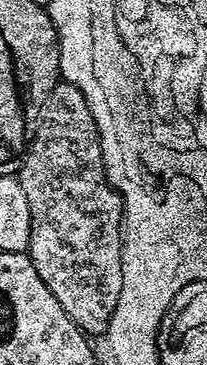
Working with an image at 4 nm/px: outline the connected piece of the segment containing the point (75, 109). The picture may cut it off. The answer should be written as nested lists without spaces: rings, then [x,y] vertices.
[[[65,82],[59,84],[48,94],[47,98],[40,105],[42,113],[38,116],[38,125],[33,125],[32,139],[21,157],[22,169],[17,173],[20,186],[24,186],[24,195],[28,197],[28,210],[32,210],[32,234],[30,235],[30,247],[28,255],[30,261],[36,266],[36,274],[44,278],[44,286],[52,290],[56,297],[56,302],[64,306],[64,314],[76,322],[76,326],[87,334],[105,333],[110,326],[112,312],[116,310],[116,301],[120,299],[120,286],[122,285],[122,195],[115,190],[114,185],[106,178],[106,167],[102,161],[102,151],[100,150],[100,138],[96,130],[96,122],[92,118],[92,110],[88,110],[88,102],[76,86]]]

